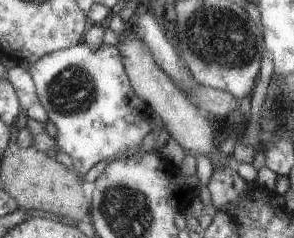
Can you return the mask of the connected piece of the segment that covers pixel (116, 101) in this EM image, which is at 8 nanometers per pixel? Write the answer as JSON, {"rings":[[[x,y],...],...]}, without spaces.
{"rings":[[[82,42],[68,49],[50,52],[37,63],[30,65],[28,70],[32,74],[38,99],[47,110],[49,120],[58,130],[56,149],[71,156],[74,169],[82,175],[87,174],[97,162],[115,158],[129,159],[141,153],[142,140],[149,132],[158,135],[157,140],[166,143],[170,136],[167,129],[155,125],[153,110],[147,101],[137,94],[125,72],[123,54],[115,45],[101,45],[97,50]]]}

